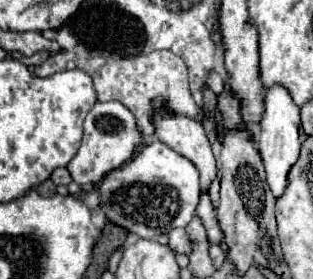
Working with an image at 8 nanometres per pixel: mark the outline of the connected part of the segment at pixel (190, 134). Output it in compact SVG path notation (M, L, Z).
M160 101L154 103L152 123L156 127L158 141L166 143L170 149L188 157L196 165L200 173L200 193L208 193L218 169L202 123L162 109Z

